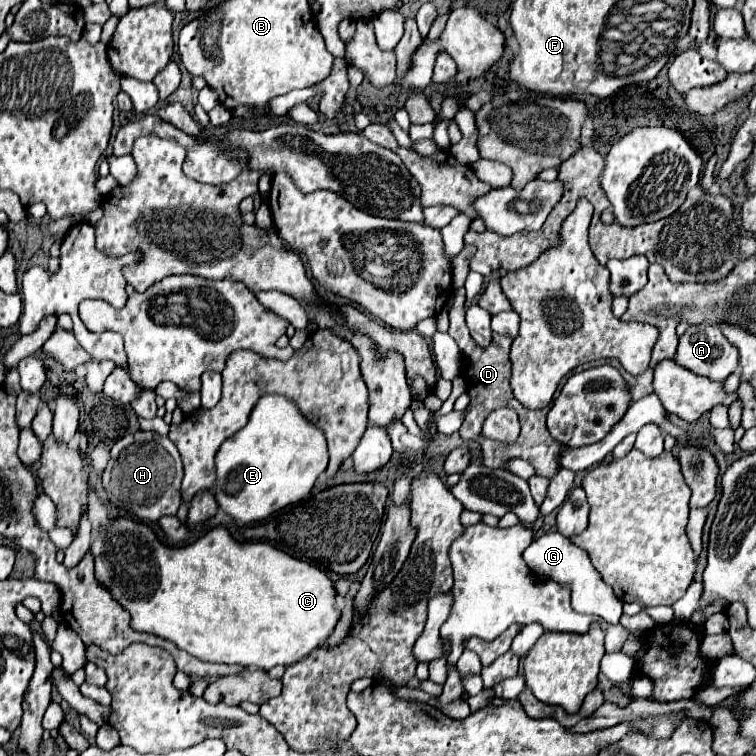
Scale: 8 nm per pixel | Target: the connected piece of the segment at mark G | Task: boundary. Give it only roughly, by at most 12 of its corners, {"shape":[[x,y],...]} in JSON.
{"shape":[[559,532],[523,554],[543,578],[571,588],[573,608],[619,624],[623,602],[585,550]]}

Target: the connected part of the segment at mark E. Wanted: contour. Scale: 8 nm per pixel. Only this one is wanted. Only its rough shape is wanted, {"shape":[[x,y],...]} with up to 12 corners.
{"shape":[[285,396],[221,444],[213,492],[237,526],[307,498],[323,430]]}

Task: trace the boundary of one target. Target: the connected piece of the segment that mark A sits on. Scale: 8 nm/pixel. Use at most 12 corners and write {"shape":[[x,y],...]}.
{"shape":[[695,324],[679,338],[675,362],[727,380],[739,352],[717,326]]}

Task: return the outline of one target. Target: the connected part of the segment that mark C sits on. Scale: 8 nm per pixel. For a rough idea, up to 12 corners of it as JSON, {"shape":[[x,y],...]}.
{"shape":[[217,526],[91,544],[131,628],[269,670],[333,632],[331,578]]}

